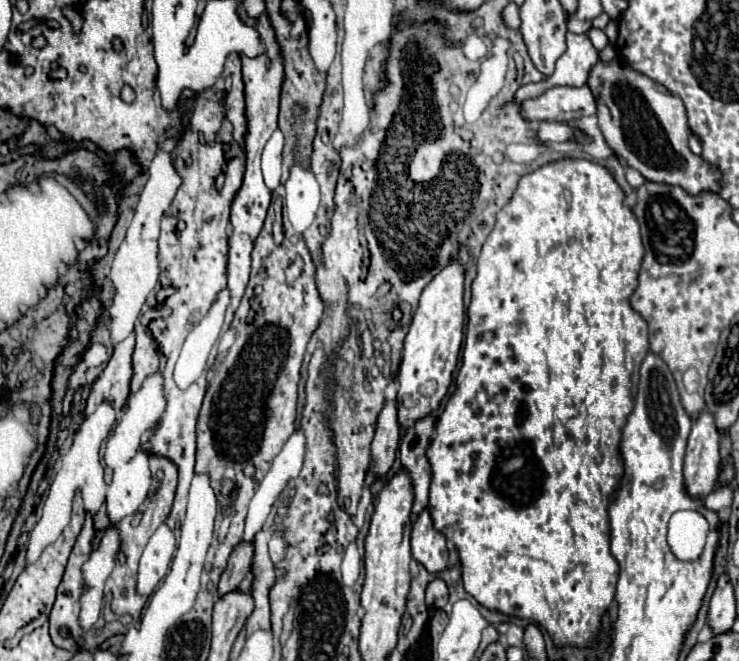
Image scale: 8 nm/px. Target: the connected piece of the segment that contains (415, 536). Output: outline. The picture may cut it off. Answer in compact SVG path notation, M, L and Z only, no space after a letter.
M426 506L412 526L412 556L430 572L440 572L448 564L446 538L434 528L430 506Z

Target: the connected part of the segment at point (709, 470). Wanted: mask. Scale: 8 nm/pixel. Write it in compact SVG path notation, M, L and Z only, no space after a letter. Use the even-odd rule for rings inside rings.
M702 410L692 422L684 458L684 480L690 496L704 498L714 488L720 472L718 442L720 436L714 414Z

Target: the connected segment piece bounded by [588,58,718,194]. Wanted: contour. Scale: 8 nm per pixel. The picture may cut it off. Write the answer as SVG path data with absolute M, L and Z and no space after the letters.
M616 58L610 64L596 62L594 70L590 72L588 86L592 88L596 102L598 102L598 122L600 130L604 134L606 144L626 160L626 164L634 170L638 170L646 180L652 182L664 182L682 186L690 194L698 194L702 190L718 192L718 174L710 174L710 168L702 162L700 156L694 156L688 150L688 126L686 126L686 108L682 100L670 92L658 82L650 82L644 74L638 74L636 70L630 70L622 58Z

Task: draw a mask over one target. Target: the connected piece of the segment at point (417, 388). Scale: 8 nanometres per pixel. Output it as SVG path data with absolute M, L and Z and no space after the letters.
M452 256L450 264L432 278L420 296L420 306L404 340L398 372L398 420L406 426L412 426L418 418L434 412L452 382L452 370L456 368L464 328L464 276L466 270L458 256Z

